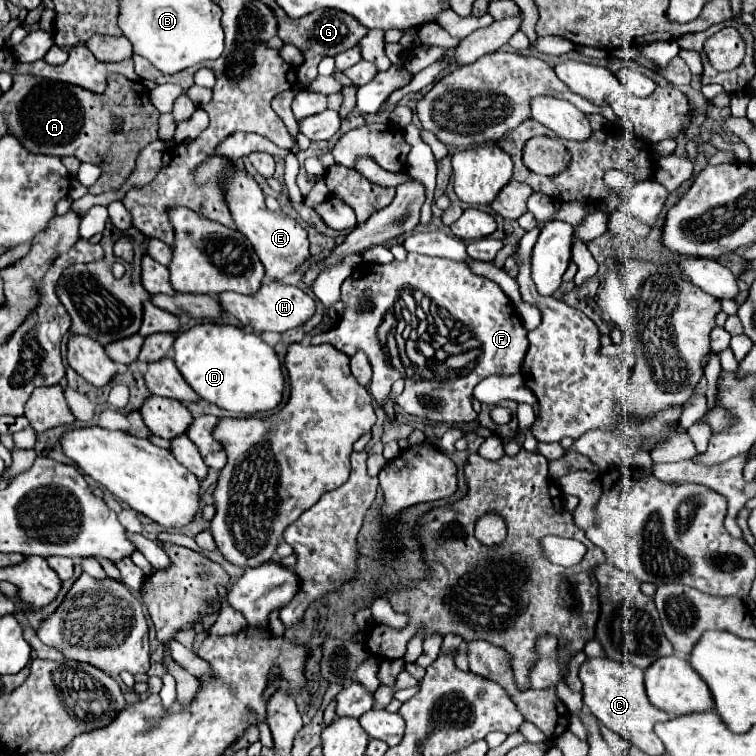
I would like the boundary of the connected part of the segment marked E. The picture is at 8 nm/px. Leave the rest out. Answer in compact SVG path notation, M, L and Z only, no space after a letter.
M220 156L210 158L208 162L204 162L204 166L200 166L200 170L196 170L196 178L204 184L210 176L214 174L222 174L226 176L224 188L226 188L226 196L228 196L228 206L232 212L232 218L238 226L238 230L250 240L252 248L256 250L260 262L266 268L266 276L270 280L282 280L286 274L296 272L304 260L310 258L310 250L308 250L308 236L306 230L292 218L288 218L284 212L272 212L266 208L264 204L264 194L262 188L256 184L256 180L246 172L236 172L234 168L228 166L228 162Z

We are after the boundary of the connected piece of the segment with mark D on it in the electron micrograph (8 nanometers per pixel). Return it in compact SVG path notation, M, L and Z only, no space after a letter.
M208 322L198 324L176 336L174 362L184 380L202 400L212 402L228 412L254 416L258 412L274 410L282 402L284 374L276 350L258 334L252 334L244 328Z

